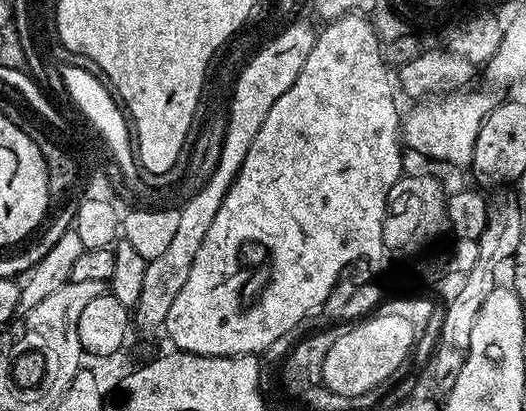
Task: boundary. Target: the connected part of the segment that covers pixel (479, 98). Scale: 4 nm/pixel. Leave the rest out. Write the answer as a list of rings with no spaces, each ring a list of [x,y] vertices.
[[[467,89],[456,95],[443,95],[433,101],[422,101],[410,116],[400,123],[400,139],[407,148],[426,159],[451,163],[454,167],[469,168],[474,161],[476,139],[482,132],[486,118],[492,114],[496,99],[482,91]]]

